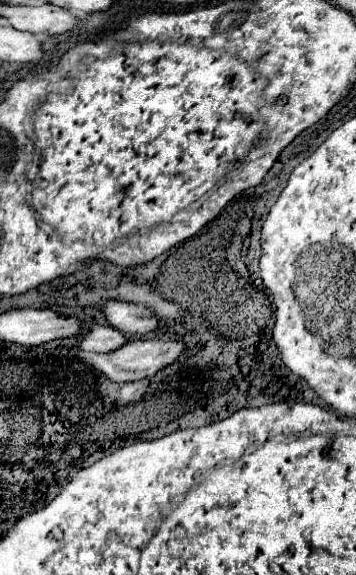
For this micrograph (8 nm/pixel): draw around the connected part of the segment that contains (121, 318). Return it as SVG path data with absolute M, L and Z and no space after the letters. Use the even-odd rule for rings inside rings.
M107 301L101 309L111 327L129 333L129 335L147 335L161 331L161 321L155 313L151 313L143 305L123 303L123 301Z

